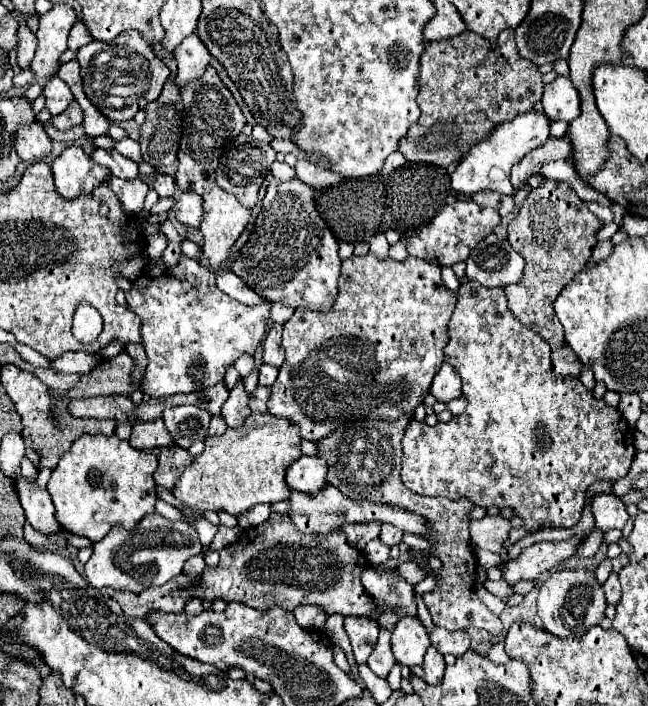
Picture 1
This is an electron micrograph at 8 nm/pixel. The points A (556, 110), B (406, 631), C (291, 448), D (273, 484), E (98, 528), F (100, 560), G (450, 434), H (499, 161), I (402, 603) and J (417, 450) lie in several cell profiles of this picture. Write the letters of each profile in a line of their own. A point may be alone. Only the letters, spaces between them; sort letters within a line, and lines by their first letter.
A
B
C D
E
F
G J
H
I

